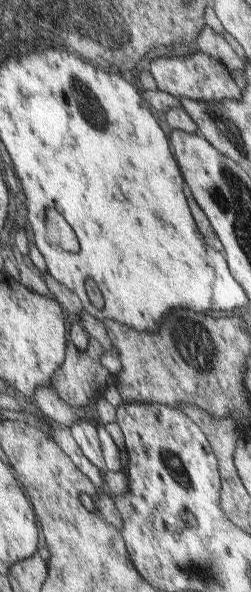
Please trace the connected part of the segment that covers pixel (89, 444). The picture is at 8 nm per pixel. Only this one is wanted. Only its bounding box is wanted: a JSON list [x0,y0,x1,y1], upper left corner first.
[71,419,110,475]

